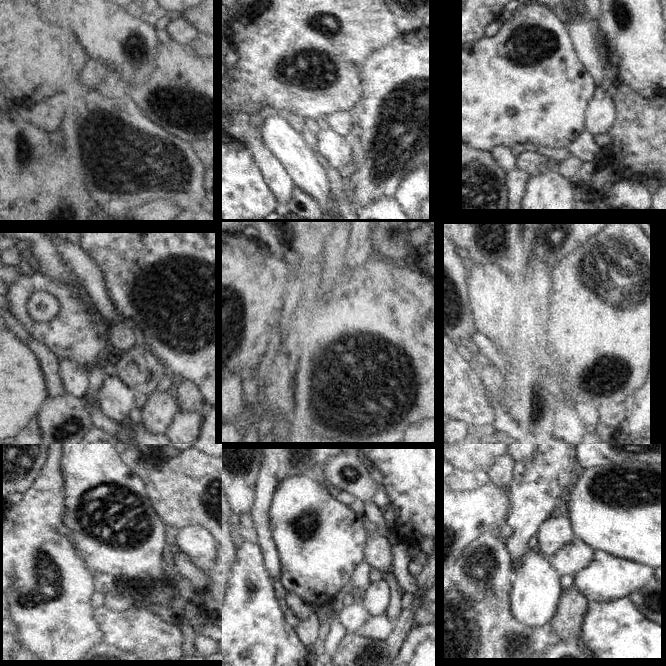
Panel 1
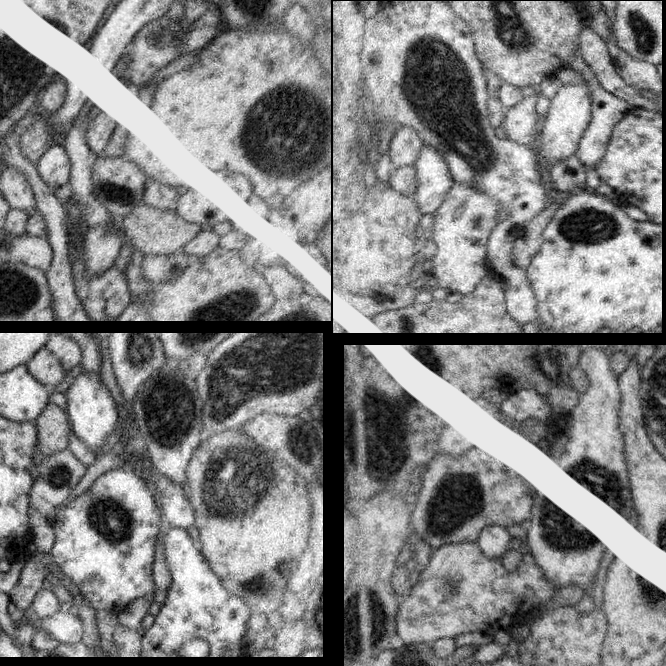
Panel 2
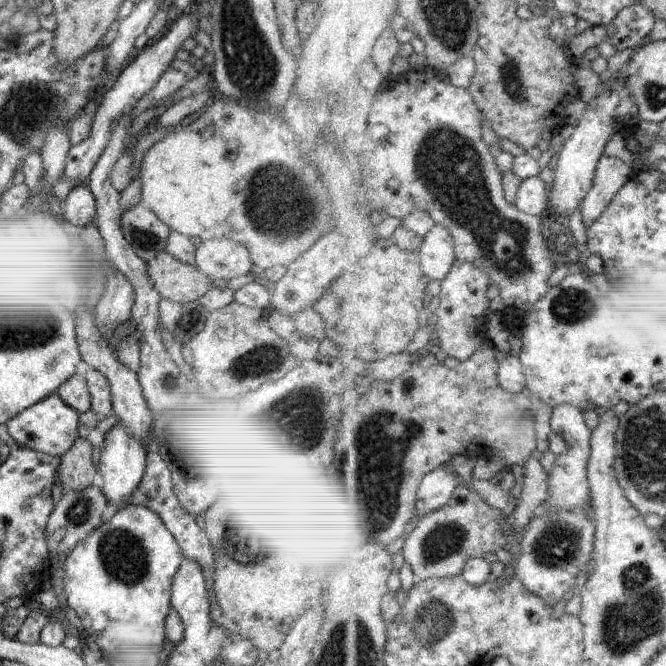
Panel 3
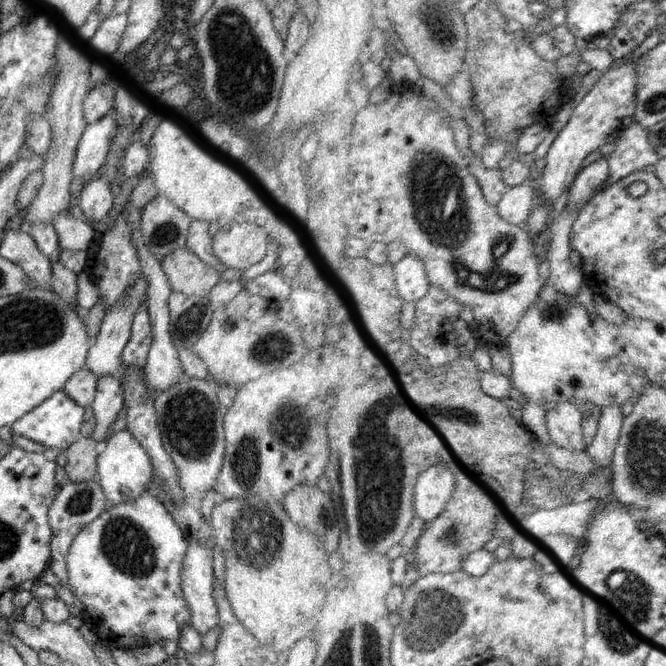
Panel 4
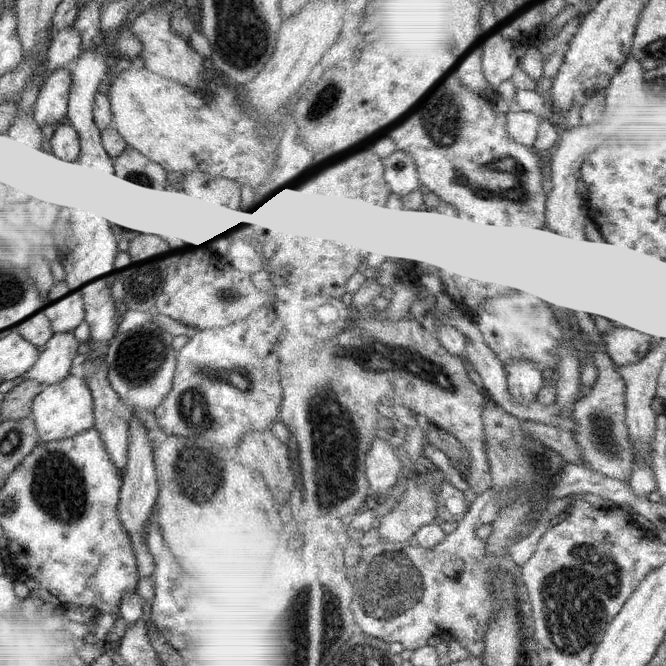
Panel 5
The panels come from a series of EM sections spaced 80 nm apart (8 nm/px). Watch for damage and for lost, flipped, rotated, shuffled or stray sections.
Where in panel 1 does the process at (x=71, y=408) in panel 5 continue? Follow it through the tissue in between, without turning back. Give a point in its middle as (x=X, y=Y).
(x=536, y=589)

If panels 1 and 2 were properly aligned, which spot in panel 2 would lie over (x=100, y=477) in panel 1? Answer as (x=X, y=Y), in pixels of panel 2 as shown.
(x=595, y=458)

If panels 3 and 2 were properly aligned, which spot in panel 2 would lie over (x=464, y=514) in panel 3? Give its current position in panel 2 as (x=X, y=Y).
(x=480, y=474)

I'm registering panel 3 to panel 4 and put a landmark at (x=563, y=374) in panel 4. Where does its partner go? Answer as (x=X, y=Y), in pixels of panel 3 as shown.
(x=569, y=366)

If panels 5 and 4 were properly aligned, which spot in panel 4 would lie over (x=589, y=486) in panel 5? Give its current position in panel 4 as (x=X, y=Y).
(x=628, y=511)

